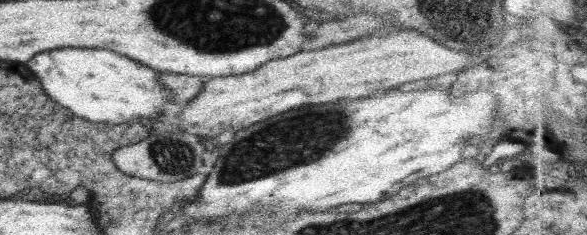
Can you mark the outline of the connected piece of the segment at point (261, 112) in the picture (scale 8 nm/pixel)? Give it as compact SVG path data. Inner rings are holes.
M401 30L387 38L363 38L359 42L339 44L339 48L329 46L313 52L297 52L266 62L245 74L206 78L201 92L178 113L180 121L175 128L200 138L218 138L224 130L236 133L256 122L303 106L361 98L375 90L449 74L471 64L477 56L479 54L449 50L413 30Z

